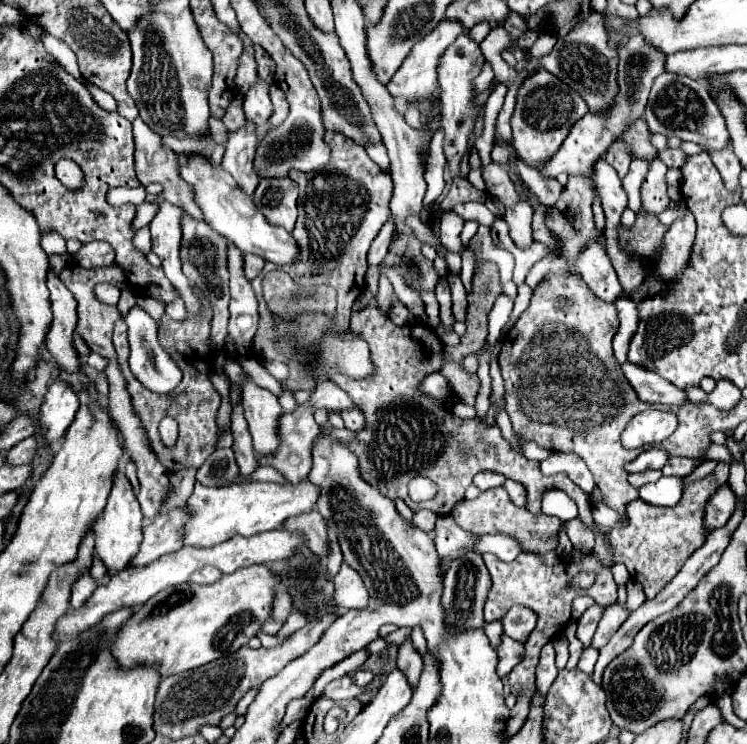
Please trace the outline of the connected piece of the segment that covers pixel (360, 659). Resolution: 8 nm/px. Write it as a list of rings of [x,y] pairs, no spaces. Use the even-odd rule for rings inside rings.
[[[361,649],[361,651],[357,651],[355,655],[347,657],[345,661],[337,663],[333,669],[325,671],[325,673],[319,677],[317,685],[313,685],[313,689],[309,691],[309,697],[307,697],[307,699],[309,699],[309,701],[315,701],[315,699],[323,693],[323,689],[325,689],[325,685],[327,685],[327,683],[331,683],[333,679],[339,679],[339,677],[343,677],[343,675],[353,673],[355,669],[359,669],[359,667],[367,661],[367,657],[369,657],[369,651],[367,651],[367,649]]]

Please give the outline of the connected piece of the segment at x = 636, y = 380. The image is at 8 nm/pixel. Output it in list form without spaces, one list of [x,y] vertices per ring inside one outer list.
[[[623,363],[621,371],[629,385],[635,389],[637,397],[645,403],[663,403],[663,405],[685,405],[687,393],[669,385],[669,381],[657,377],[657,373],[649,373],[647,369],[637,369],[637,365]]]

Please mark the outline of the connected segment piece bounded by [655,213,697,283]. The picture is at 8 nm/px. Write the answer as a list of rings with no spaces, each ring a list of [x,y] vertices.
[[[685,215],[681,221],[675,221],[665,235],[665,253],[655,265],[655,272],[666,283],[671,283],[684,269],[689,251],[695,241],[695,219],[693,215]]]

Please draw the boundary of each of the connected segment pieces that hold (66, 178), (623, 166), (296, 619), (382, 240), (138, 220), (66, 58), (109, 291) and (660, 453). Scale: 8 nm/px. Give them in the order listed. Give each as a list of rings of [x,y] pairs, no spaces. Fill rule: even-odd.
[[[61,159],[57,165],[55,165],[55,175],[57,179],[65,185],[65,187],[81,187],[83,185],[83,173],[79,169],[77,163],[73,163],[71,159]]]
[[[613,143],[607,153],[605,153],[605,161],[617,171],[617,175],[627,175],[629,171],[629,149],[625,149],[625,145],[617,145]]]
[[[295,611],[288,617],[277,636],[283,640],[285,637],[304,627],[307,623],[308,615]]]
[[[393,215],[387,219],[387,223],[381,227],[379,235],[373,239],[369,249],[369,265],[379,265],[383,263],[385,255],[389,253],[389,247],[393,243],[395,237],[395,219]]]
[[[145,201],[143,205],[137,207],[137,217],[135,217],[135,229],[141,229],[143,225],[151,223],[151,219],[155,217],[155,213],[159,211],[159,203],[149,203]]]
[[[43,31],[41,41],[45,43],[45,49],[49,49],[49,55],[51,55],[53,59],[61,61],[61,65],[65,65],[65,69],[67,69],[73,77],[77,77],[79,81],[83,79],[83,77],[81,77],[81,73],[79,73],[79,67],[77,67],[77,57],[75,57],[75,53],[71,51],[71,47],[69,47],[69,45],[61,43],[57,37],[49,35],[47,31]]]
[[[99,283],[95,287],[95,295],[107,305],[115,305],[119,301],[119,287],[115,287],[113,283]]]
[[[653,447],[653,449],[643,451],[635,461],[627,463],[625,471],[627,473],[639,473],[639,471],[645,471],[645,469],[663,469],[667,459],[669,459],[669,453],[665,449]]]

